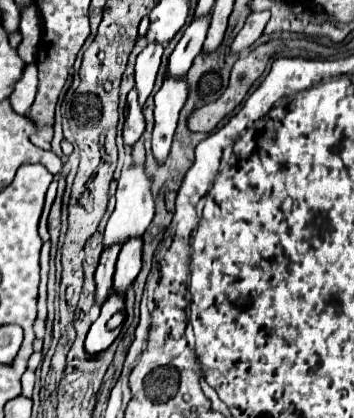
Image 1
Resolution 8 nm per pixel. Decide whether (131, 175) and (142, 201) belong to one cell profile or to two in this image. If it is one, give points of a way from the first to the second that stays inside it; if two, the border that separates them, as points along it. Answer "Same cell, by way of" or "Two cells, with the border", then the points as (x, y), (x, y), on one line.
Same cell, by way of (132, 189)

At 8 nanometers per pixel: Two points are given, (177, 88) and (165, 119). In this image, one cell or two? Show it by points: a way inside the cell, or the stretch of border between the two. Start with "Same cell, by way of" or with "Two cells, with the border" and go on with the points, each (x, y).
Same cell, by way of (168, 104)

